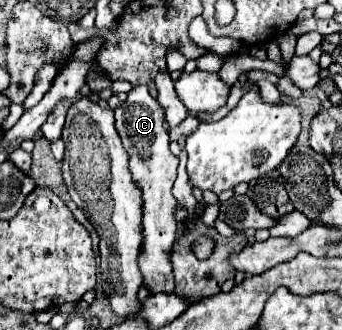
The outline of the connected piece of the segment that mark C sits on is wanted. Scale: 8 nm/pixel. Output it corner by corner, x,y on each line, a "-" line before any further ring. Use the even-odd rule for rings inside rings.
137,85
127,95
127,101
123,101
115,109
115,127
119,131
123,147
129,153
129,167
133,179
143,189
143,199
145,199
145,211
143,211
145,247
141,253
141,273
145,275
145,287
151,289
151,293
161,293
161,291
173,293
175,281
169,263
169,247
173,245
173,239
177,239
179,225
175,221
177,199
171,195
171,187
177,175
179,159
169,151
165,111
159,105
159,101
149,95
147,87

